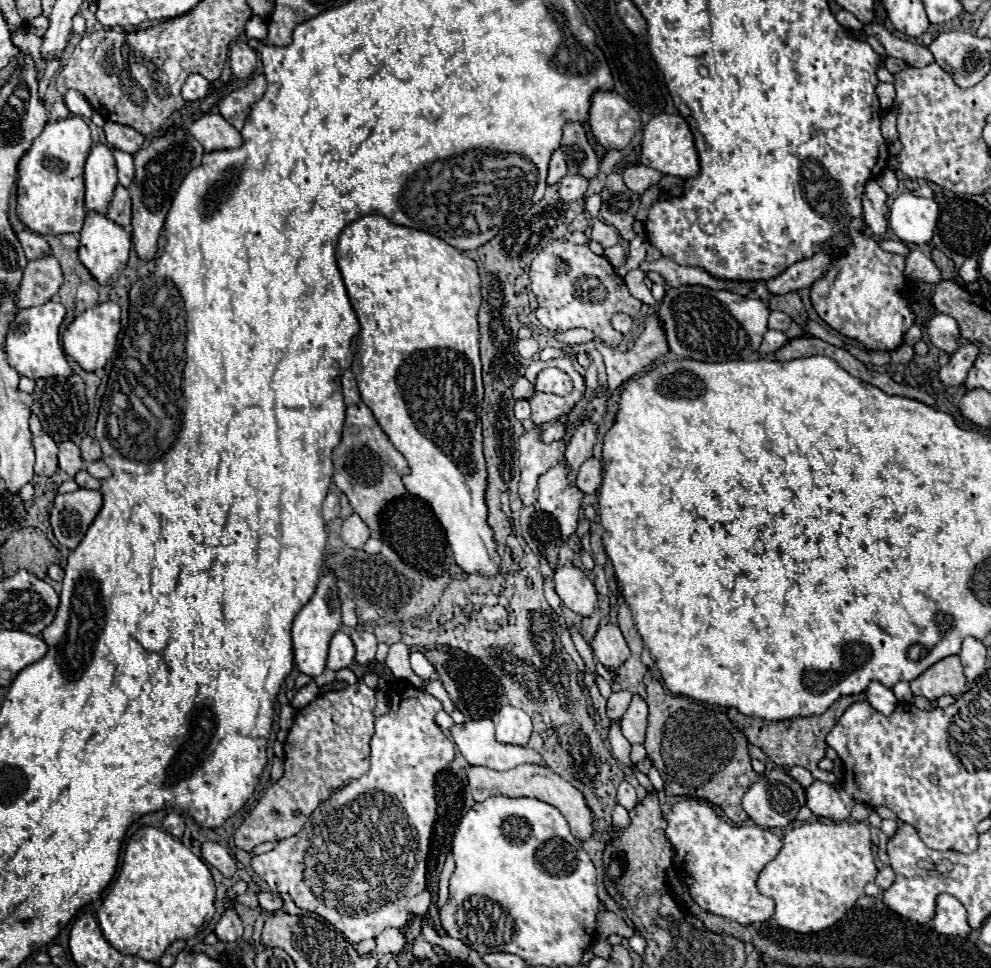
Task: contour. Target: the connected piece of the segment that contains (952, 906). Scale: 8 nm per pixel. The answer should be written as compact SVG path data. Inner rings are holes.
M940 894L936 898L936 914L932 918L932 928L944 936L968 936L970 926L966 922L964 906L950 894Z

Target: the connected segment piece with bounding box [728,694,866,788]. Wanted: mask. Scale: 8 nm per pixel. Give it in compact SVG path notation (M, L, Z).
M852 694L852 696L844 696L842 700L834 702L824 714L814 714L814 716L796 716L796 718L788 718L788 720L778 720L778 722L770 722L770 720L762 720L762 718L752 718L752 716L744 716L740 714L736 708L728 708L728 718L730 722L748 738L750 744L758 746L774 764L778 766L804 766L806 770L810 770L814 774L816 780L832 784L836 788L840 788L836 776L832 772L824 772L818 770L818 760L822 760L826 756L826 736L828 732L834 728L836 720L844 714L844 710L854 704L866 700L866 694Z

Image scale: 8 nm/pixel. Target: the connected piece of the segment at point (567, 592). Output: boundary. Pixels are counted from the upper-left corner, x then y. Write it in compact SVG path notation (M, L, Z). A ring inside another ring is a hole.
M576 566L554 570L556 592L562 602L578 616L592 616L598 610L598 592L592 580Z

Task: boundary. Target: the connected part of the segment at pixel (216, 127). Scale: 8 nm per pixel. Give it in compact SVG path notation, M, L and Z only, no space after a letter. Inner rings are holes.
M218 112L204 114L194 124L185 126L185 129L204 146L206 152L238 148L242 144L240 132L230 126Z

